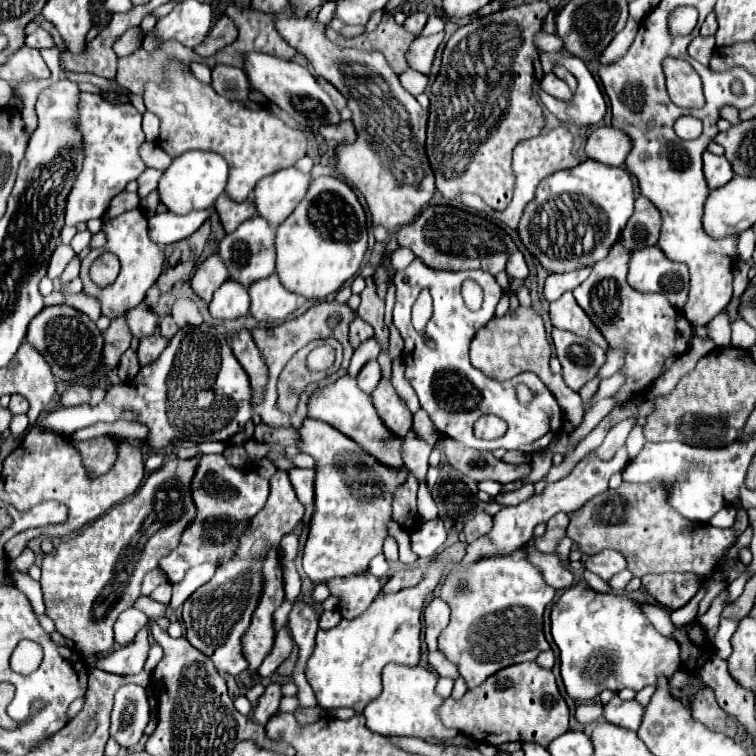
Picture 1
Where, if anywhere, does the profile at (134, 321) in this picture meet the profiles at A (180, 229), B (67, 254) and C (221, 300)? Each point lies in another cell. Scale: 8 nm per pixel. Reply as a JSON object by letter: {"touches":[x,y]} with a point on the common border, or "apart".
{"A":"apart","B":"apart","C":"apart"}

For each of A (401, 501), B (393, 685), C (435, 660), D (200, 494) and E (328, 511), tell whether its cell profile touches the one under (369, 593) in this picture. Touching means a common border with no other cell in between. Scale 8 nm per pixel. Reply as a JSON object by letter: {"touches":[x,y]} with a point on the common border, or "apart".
{"A":"apart","B":"apart","C":"apart","D":"apart","E":{"touches":[340,576]}}

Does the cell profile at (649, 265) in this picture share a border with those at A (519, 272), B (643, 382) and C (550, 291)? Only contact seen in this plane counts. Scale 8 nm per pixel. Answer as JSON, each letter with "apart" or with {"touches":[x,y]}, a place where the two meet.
{"A":"apart","B":{"touches":[647,292]},"C":"apart"}

